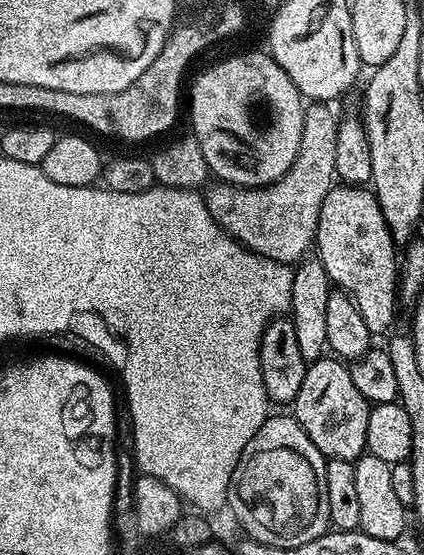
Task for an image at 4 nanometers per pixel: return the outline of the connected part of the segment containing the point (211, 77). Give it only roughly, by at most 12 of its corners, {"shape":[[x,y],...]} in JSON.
{"shape":[[270,54],[207,68],[191,128],[210,175],[262,188],[301,146],[305,97]]}

